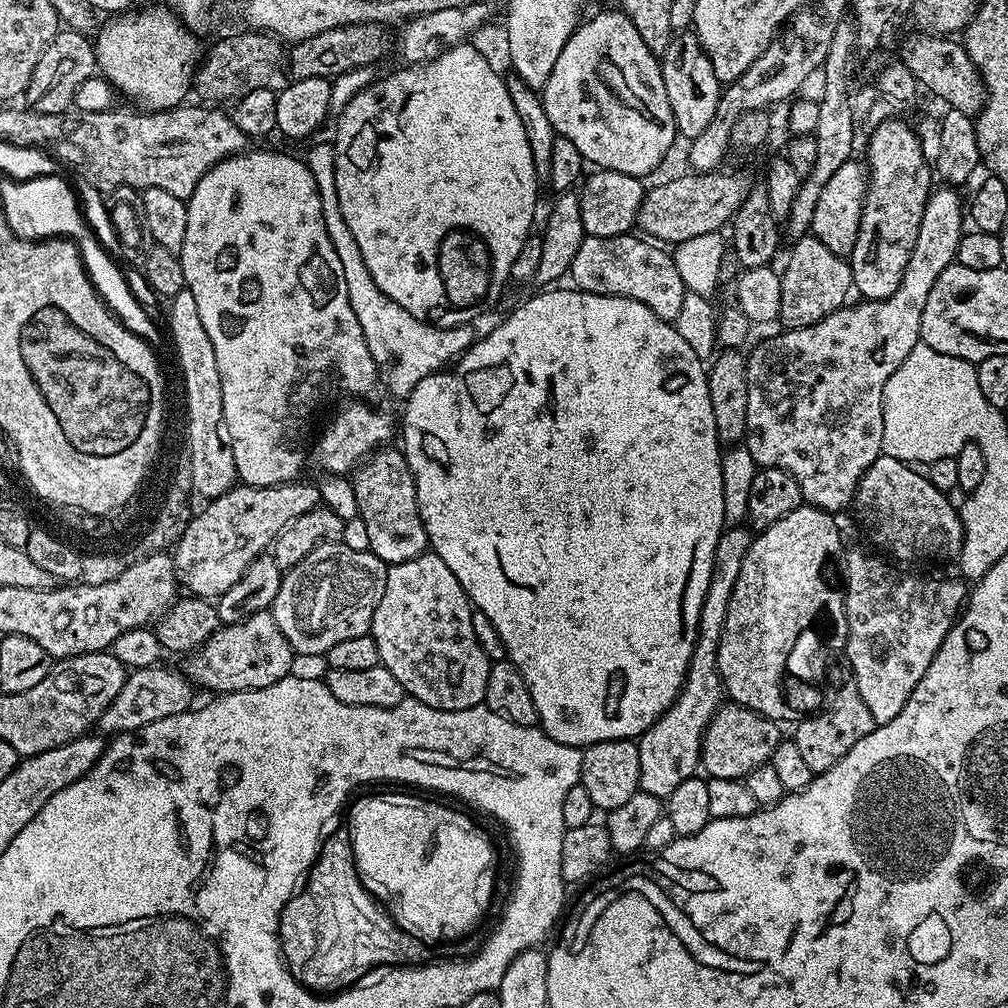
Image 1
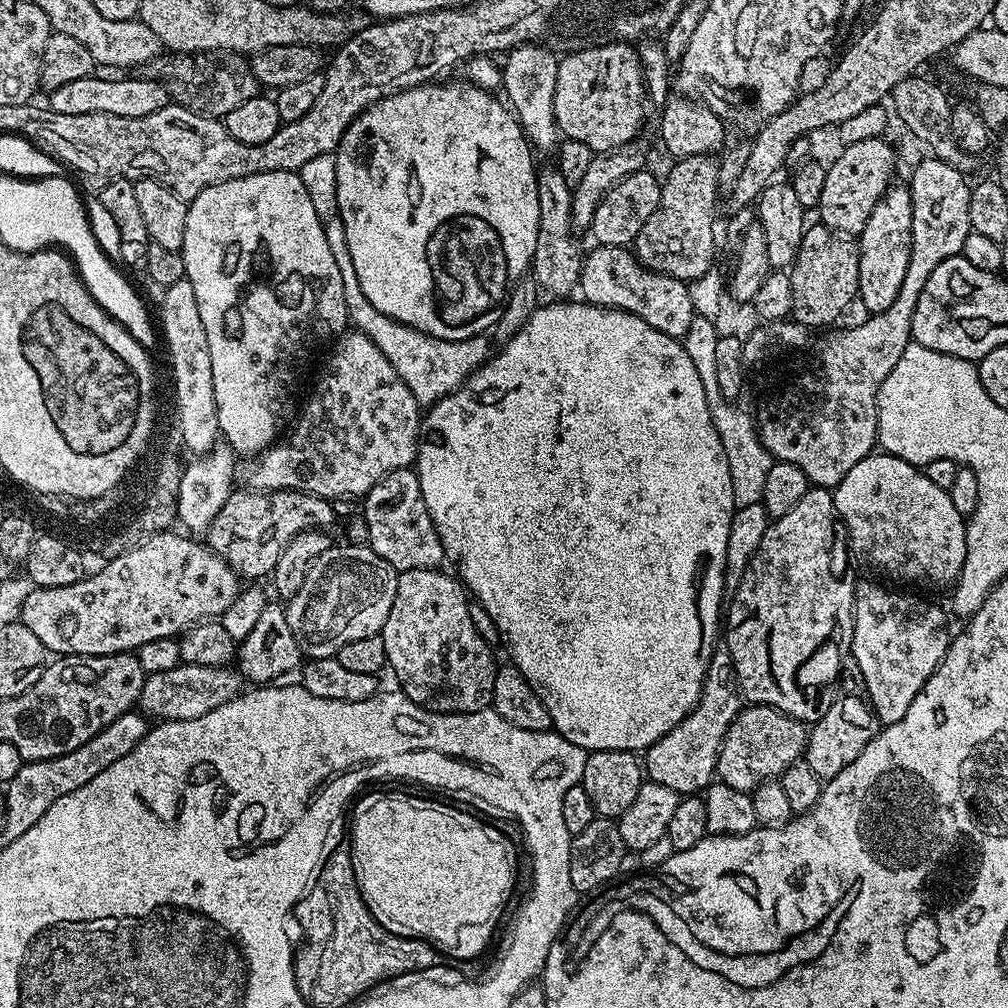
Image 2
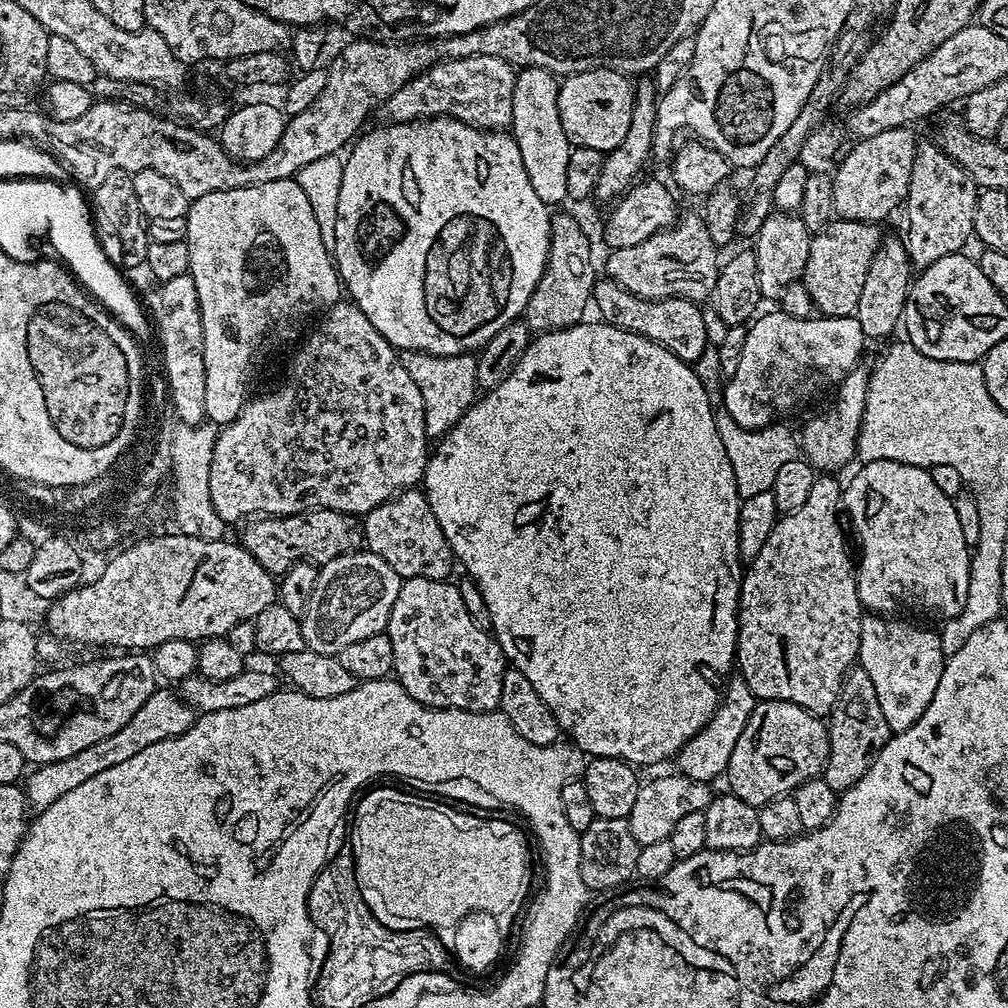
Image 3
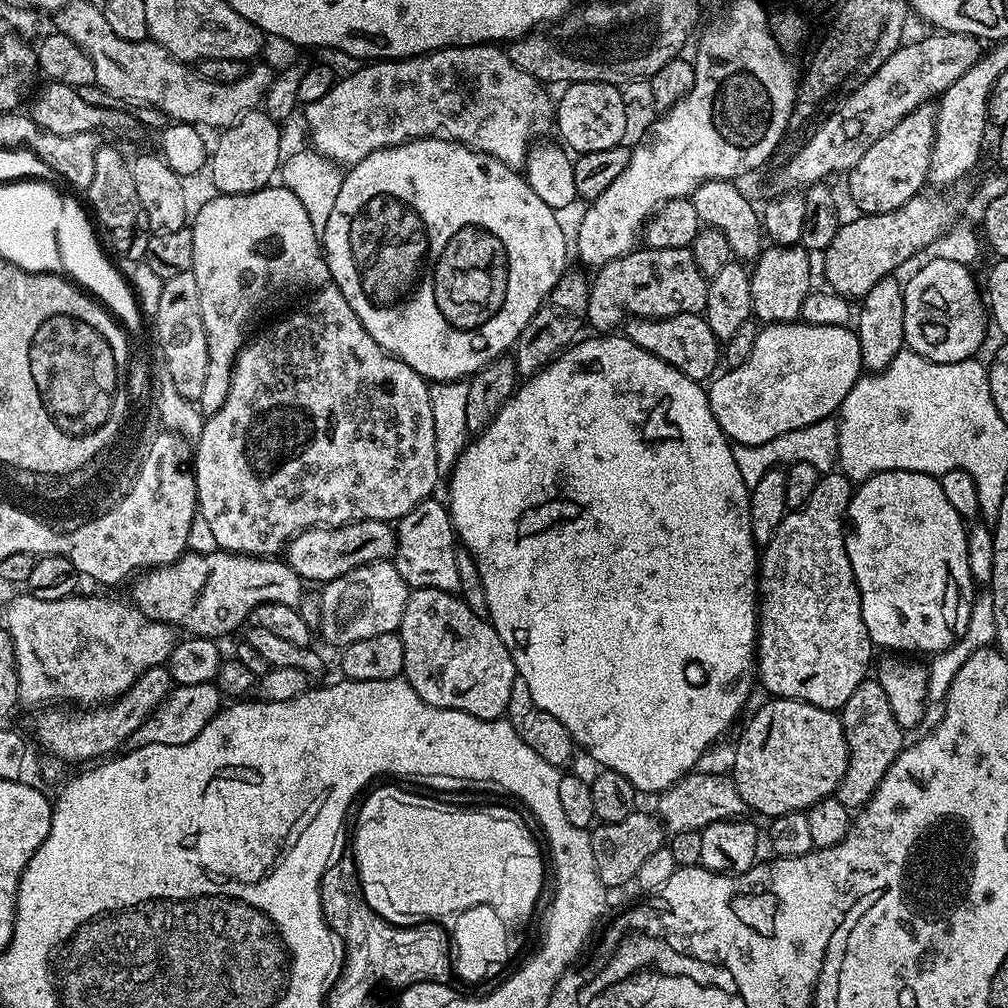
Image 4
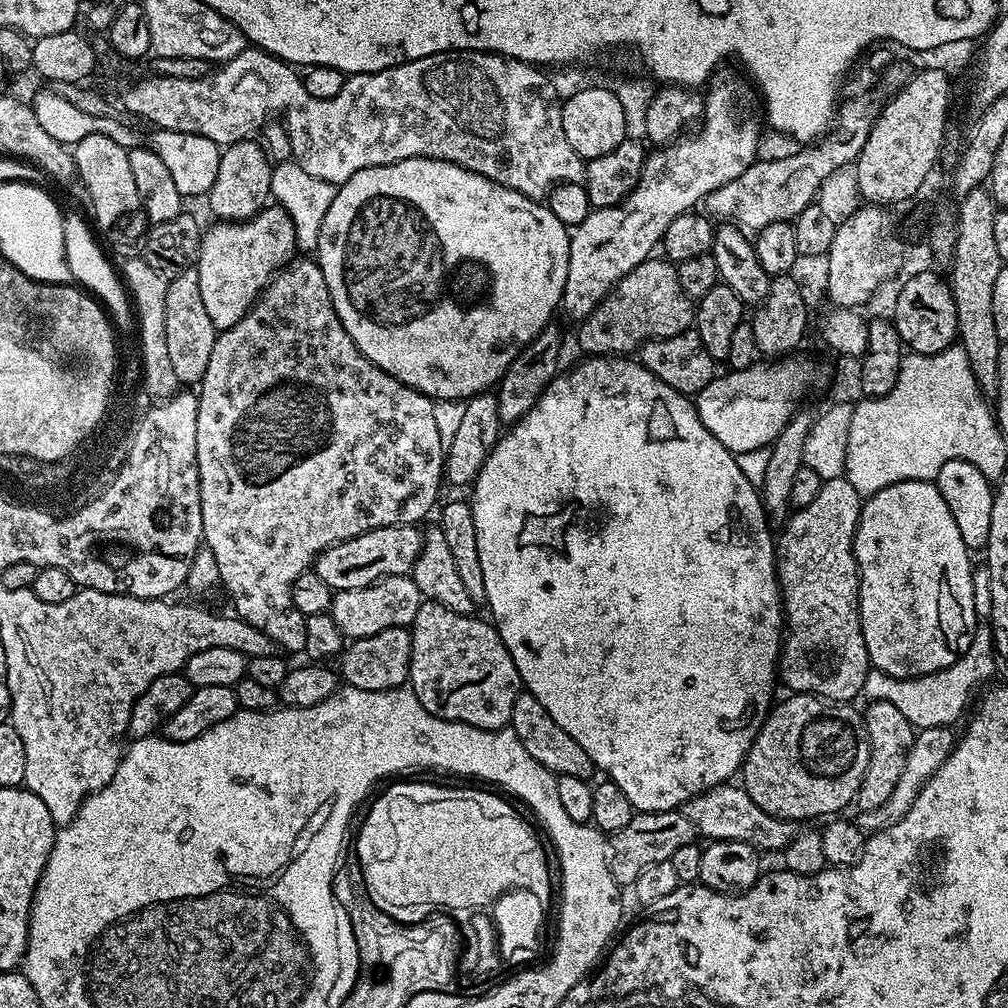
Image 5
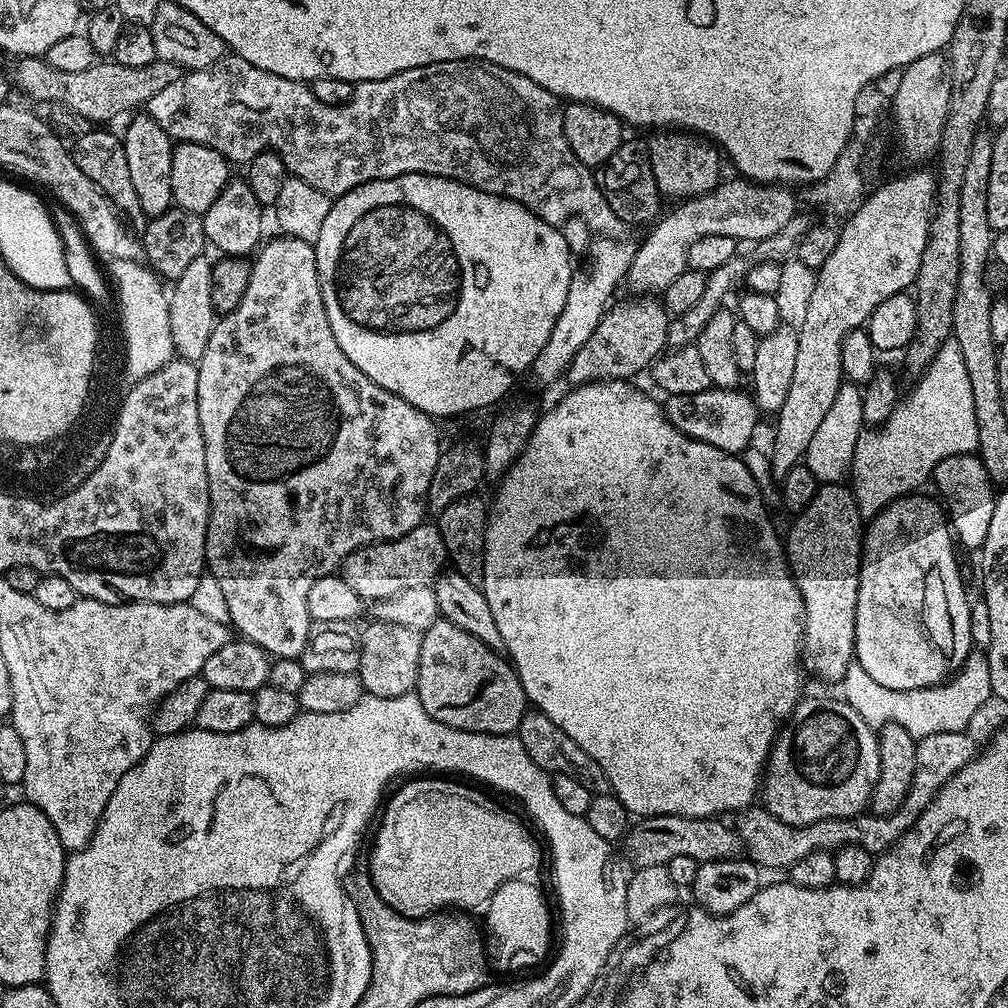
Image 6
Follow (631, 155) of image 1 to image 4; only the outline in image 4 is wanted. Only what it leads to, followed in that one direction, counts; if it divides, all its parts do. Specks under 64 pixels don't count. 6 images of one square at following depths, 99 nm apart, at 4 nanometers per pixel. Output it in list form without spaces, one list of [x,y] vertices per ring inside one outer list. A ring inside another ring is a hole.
[[[600,80],[578,82],[567,85],[561,92],[564,93],[560,100],[558,96],[554,121],[561,138],[565,140],[563,143],[573,153],[610,150],[623,141],[620,139],[628,132],[628,112],[624,109],[624,96],[620,93],[623,91],[617,85],[603,84]]]

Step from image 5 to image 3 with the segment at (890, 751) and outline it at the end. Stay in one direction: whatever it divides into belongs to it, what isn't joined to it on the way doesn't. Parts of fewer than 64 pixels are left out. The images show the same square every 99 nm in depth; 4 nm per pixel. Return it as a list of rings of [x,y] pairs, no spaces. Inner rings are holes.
[[[867,678],[859,679],[845,679],[842,685],[843,695],[836,701],[826,720],[830,750],[822,779],[826,786],[830,786],[830,790],[837,794],[852,788],[854,782],[858,782],[858,778],[866,774],[866,770],[876,761],[876,755],[890,735],[886,718],[882,714],[882,706],[878,706],[878,694],[874,686]]]

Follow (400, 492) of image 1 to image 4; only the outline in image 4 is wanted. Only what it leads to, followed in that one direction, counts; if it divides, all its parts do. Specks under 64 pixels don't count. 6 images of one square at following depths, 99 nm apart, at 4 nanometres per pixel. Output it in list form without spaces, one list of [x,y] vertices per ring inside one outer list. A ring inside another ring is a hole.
[[[436,498],[418,502],[410,514],[395,521],[396,550],[394,563],[398,574],[407,582],[409,589],[433,588],[453,594],[459,593],[458,582],[458,541],[452,528],[452,516],[447,507]]]

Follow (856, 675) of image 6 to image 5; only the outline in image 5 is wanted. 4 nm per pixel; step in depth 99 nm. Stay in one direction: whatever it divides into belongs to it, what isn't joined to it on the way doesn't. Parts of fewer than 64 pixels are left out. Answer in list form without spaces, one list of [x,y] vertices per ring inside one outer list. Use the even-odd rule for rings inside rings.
[[[980,626],[974,632],[969,648],[950,666],[932,672],[928,676],[904,679],[870,670],[866,674],[863,695],[868,696],[869,701],[885,700],[890,702],[890,706],[898,706],[898,710],[902,710],[902,714],[906,714],[913,729],[952,726],[964,711],[966,711],[965,713],[969,711],[970,705],[973,703],[972,691],[983,680],[990,679],[992,671],[995,673],[997,668],[998,661],[994,655],[991,627]],[[968,703],[970,703],[969,708]]]

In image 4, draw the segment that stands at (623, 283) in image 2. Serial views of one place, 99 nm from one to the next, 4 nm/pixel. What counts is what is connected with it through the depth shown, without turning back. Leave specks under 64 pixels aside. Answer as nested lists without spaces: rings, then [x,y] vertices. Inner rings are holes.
[[[687,312],[661,320],[632,318],[623,325],[622,332],[634,346],[642,346],[642,350],[662,358],[674,370],[686,374],[686,378],[704,382],[717,375],[716,363],[719,365],[722,360],[722,344],[701,313]]]

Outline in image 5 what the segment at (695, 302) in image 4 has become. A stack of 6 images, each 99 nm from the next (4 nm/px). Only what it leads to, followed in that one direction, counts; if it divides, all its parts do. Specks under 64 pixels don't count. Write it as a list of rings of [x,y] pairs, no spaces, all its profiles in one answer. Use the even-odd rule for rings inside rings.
[[[667,258],[643,260],[608,291],[608,296],[579,325],[576,340],[588,356],[632,354],[646,340],[670,338],[693,327],[696,309],[678,282],[676,264]]]

